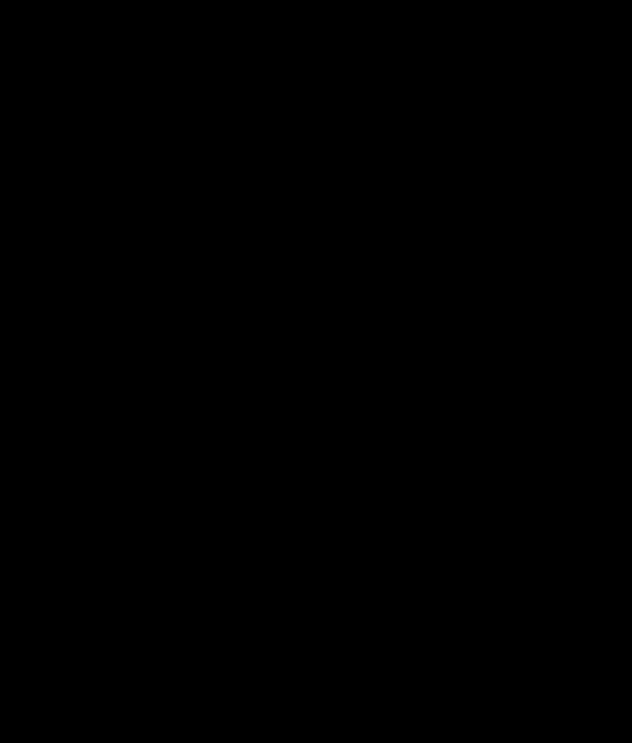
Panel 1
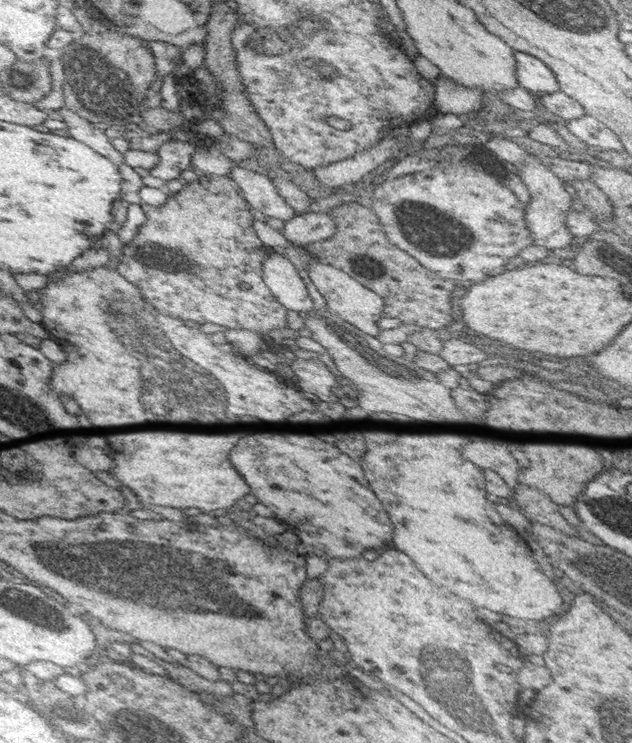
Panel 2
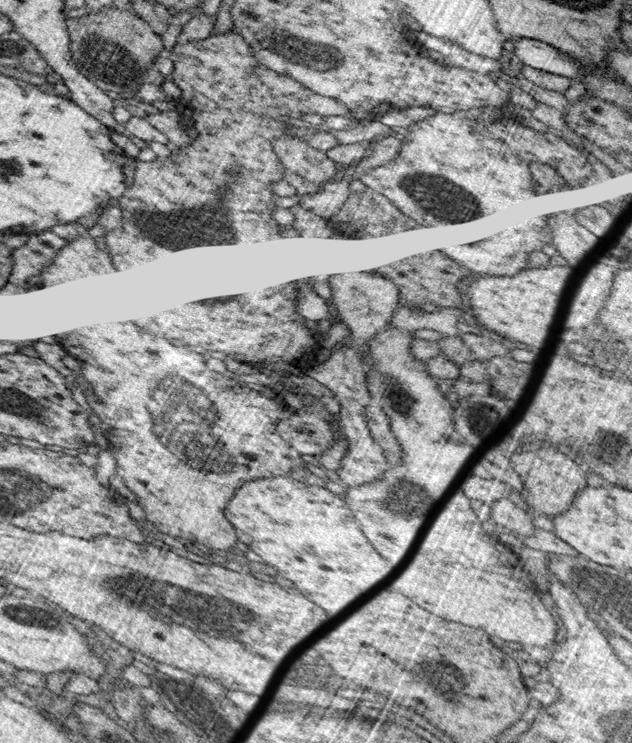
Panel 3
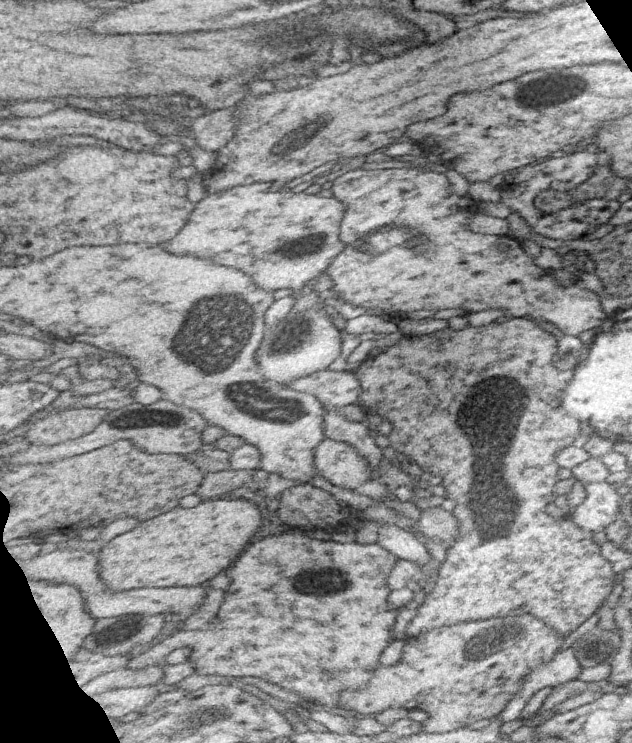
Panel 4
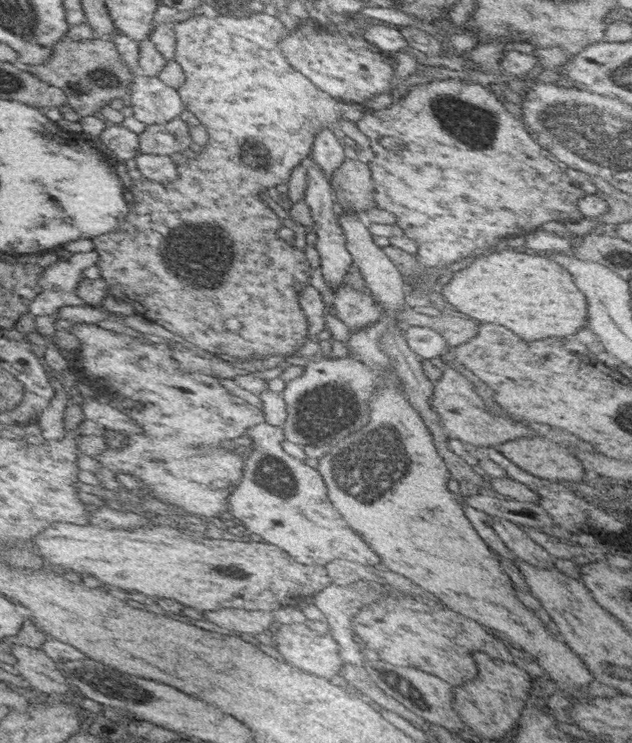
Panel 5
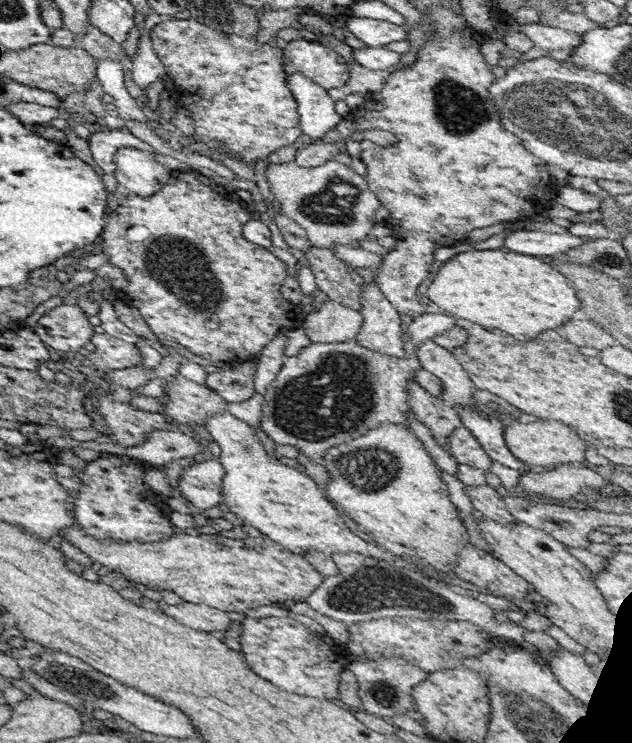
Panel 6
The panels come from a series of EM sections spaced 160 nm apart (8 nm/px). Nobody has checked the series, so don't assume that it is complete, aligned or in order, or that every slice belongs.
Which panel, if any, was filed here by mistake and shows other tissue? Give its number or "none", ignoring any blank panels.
none

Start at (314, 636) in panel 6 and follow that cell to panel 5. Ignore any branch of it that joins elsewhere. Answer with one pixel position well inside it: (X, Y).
(316, 654)

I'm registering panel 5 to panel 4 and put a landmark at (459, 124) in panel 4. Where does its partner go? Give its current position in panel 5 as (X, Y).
(54, 502)

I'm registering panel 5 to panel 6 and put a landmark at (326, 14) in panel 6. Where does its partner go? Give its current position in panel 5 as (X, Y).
(324, 10)

